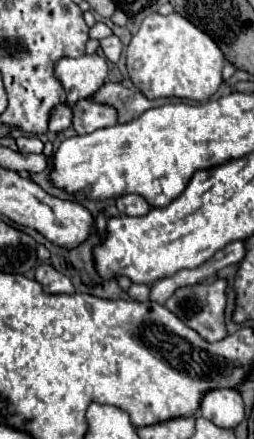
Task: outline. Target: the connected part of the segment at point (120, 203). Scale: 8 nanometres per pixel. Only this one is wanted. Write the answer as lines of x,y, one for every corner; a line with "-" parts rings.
124,194
116,198
116,206
120,214
126,214
126,216
144,216
150,210
148,202
140,194

